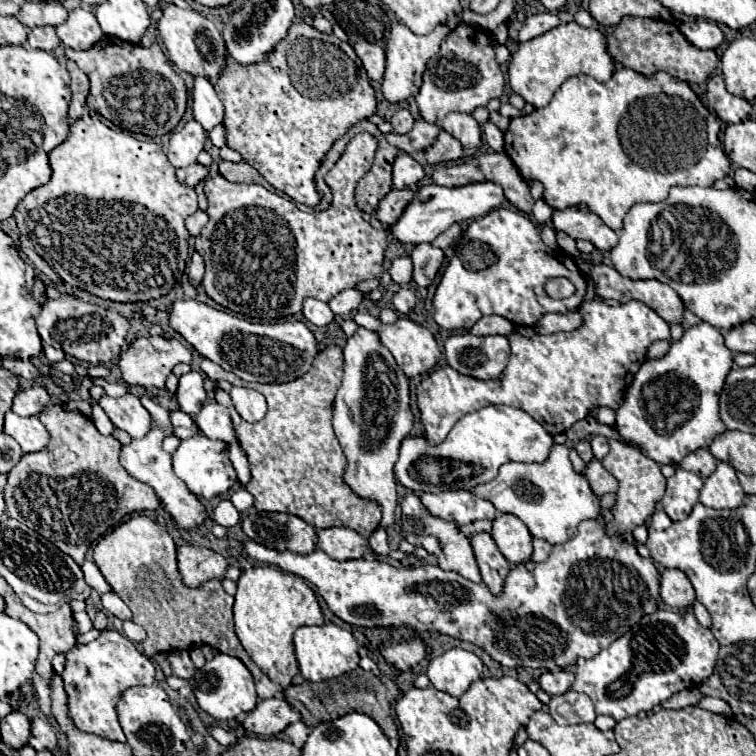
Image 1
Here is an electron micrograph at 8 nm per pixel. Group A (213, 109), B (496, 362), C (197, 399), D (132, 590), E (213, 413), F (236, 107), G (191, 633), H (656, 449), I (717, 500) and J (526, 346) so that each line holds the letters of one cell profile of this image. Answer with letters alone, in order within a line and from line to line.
A
B
C
D G
E
F
H
I
J

